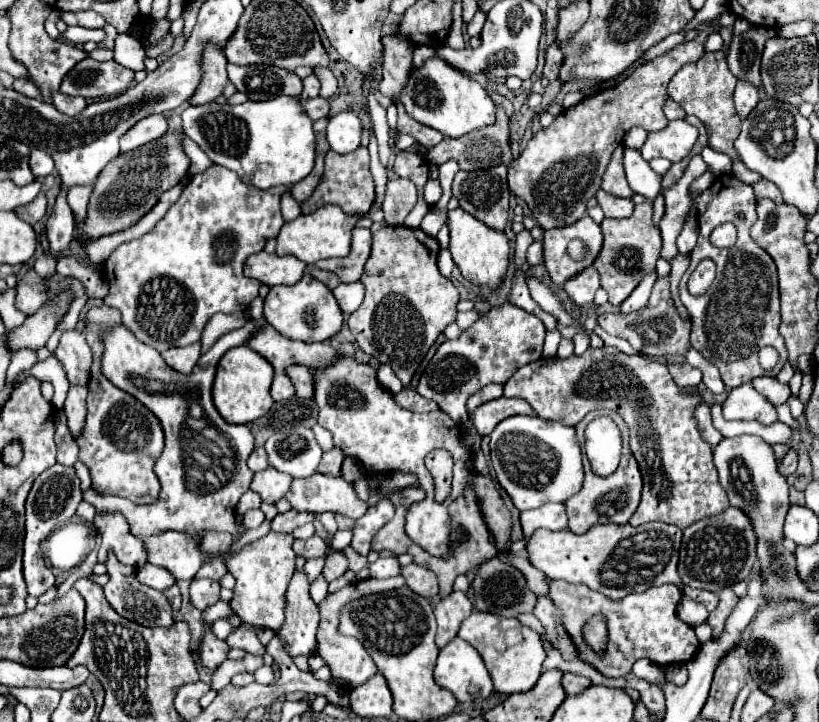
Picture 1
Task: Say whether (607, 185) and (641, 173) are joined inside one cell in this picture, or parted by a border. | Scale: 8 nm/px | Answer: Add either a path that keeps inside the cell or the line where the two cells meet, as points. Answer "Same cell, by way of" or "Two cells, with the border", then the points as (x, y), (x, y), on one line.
Two cells, with the border (624, 146), (622, 157), (623, 168), (628, 183), (630, 184), (630, 187), (635, 191), (635, 194)

